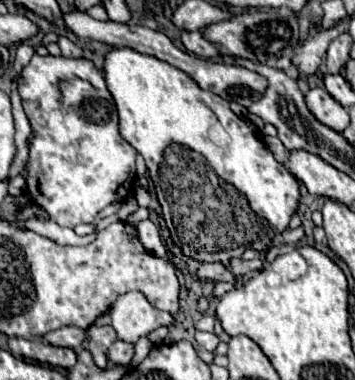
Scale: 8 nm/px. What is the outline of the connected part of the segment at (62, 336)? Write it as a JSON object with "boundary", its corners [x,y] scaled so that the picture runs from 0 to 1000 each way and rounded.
{"boundary":[[[175,861],[163,871],[141,871],[130,876],[118,892],[130,892],[130,903],[163,903],[163,913],[225,913],[242,897],[242,866],[225,861]]]}

